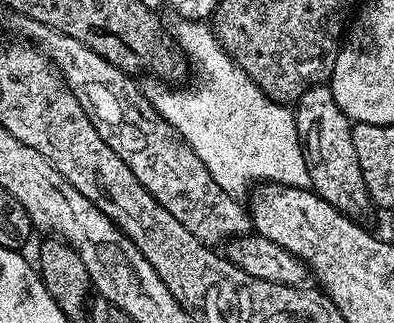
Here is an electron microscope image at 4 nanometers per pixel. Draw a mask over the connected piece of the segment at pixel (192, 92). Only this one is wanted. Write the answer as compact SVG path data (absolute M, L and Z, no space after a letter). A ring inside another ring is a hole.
M182 20L177 23L179 26L175 28L172 33L173 41L176 43L177 49L183 55L188 56L188 62L194 65L194 74L200 81L195 86L186 86L183 90L165 90L165 85L158 84L154 91L149 91L148 97L150 103L158 109L163 120L174 129L175 132L186 141L187 146L191 146L196 152L196 156L200 158L204 164L204 168L208 168L208 172L212 176L212 180L216 180L216 184L220 184L220 188L224 188L224 192L235 196L242 196L251 189L250 182L253 184L277 184L280 186L300 186L303 188L310 186L310 177L308 176L308 168L306 167L306 152L302 148L302 139L298 137L298 121L294 119L294 110L289 105L276 102L273 98L269 98L263 90L258 87L251 78L234 63L228 55L226 50L218 42L218 38L213 32L213 29L205 21L191 22L189 20Z

